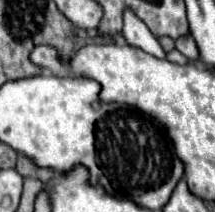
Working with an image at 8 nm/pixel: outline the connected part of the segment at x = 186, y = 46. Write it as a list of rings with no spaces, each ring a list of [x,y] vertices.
[[[185,35],[185,37],[179,37],[175,41],[175,49],[181,51],[187,59],[197,59],[199,57],[199,51],[197,51],[197,43],[191,35]]]

